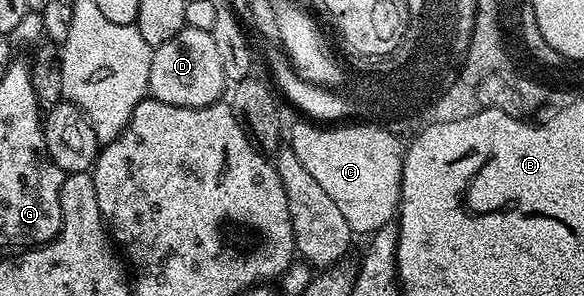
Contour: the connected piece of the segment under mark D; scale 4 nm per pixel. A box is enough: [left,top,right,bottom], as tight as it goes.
[149,26,227,108]

